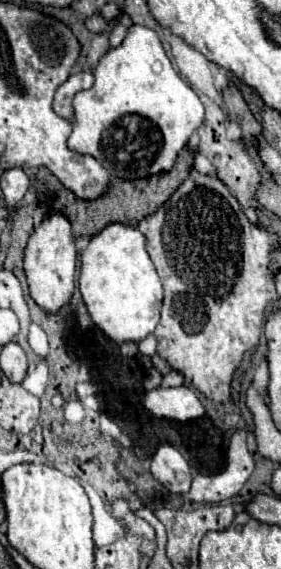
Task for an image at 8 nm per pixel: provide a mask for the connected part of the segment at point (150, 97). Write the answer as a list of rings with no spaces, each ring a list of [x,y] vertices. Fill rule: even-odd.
[[[133,24],[123,44],[119,48],[111,48],[99,60],[93,76],[93,86],[89,90],[77,92],[73,98],[75,118],[67,146],[77,154],[93,156],[109,172],[109,176],[121,180],[139,180],[153,174],[169,172],[191,134],[203,122],[203,104],[191,90],[191,86],[173,68],[157,34],[147,26]]]

